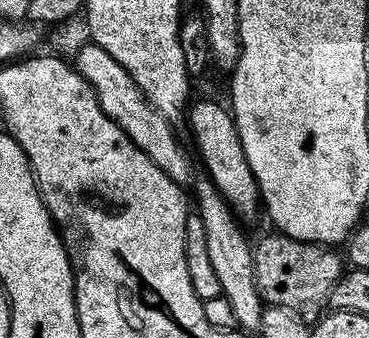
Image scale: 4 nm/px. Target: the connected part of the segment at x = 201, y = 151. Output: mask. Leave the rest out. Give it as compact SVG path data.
M209 98L195 102L187 110L187 127L193 133L197 154L205 165L204 173L215 184L226 205L238 219L255 217L257 209L260 211L263 206L261 190L257 186L255 172L251 172L251 164L247 164L247 152L243 152L243 140L239 140L232 113Z

